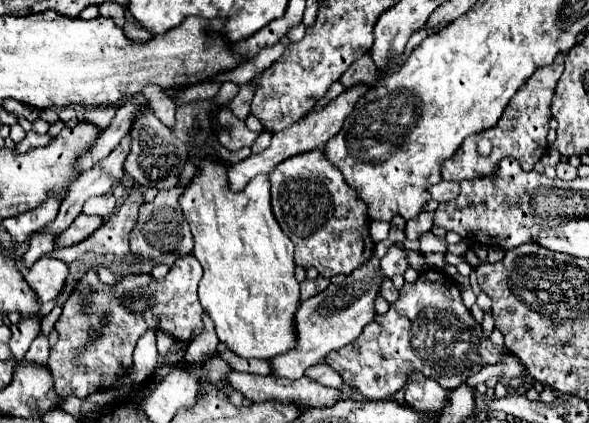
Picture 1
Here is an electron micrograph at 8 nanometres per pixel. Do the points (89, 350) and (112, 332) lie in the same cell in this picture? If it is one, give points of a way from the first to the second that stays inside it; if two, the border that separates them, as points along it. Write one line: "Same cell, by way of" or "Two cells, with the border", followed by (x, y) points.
Same cell, by way of (102, 344)

